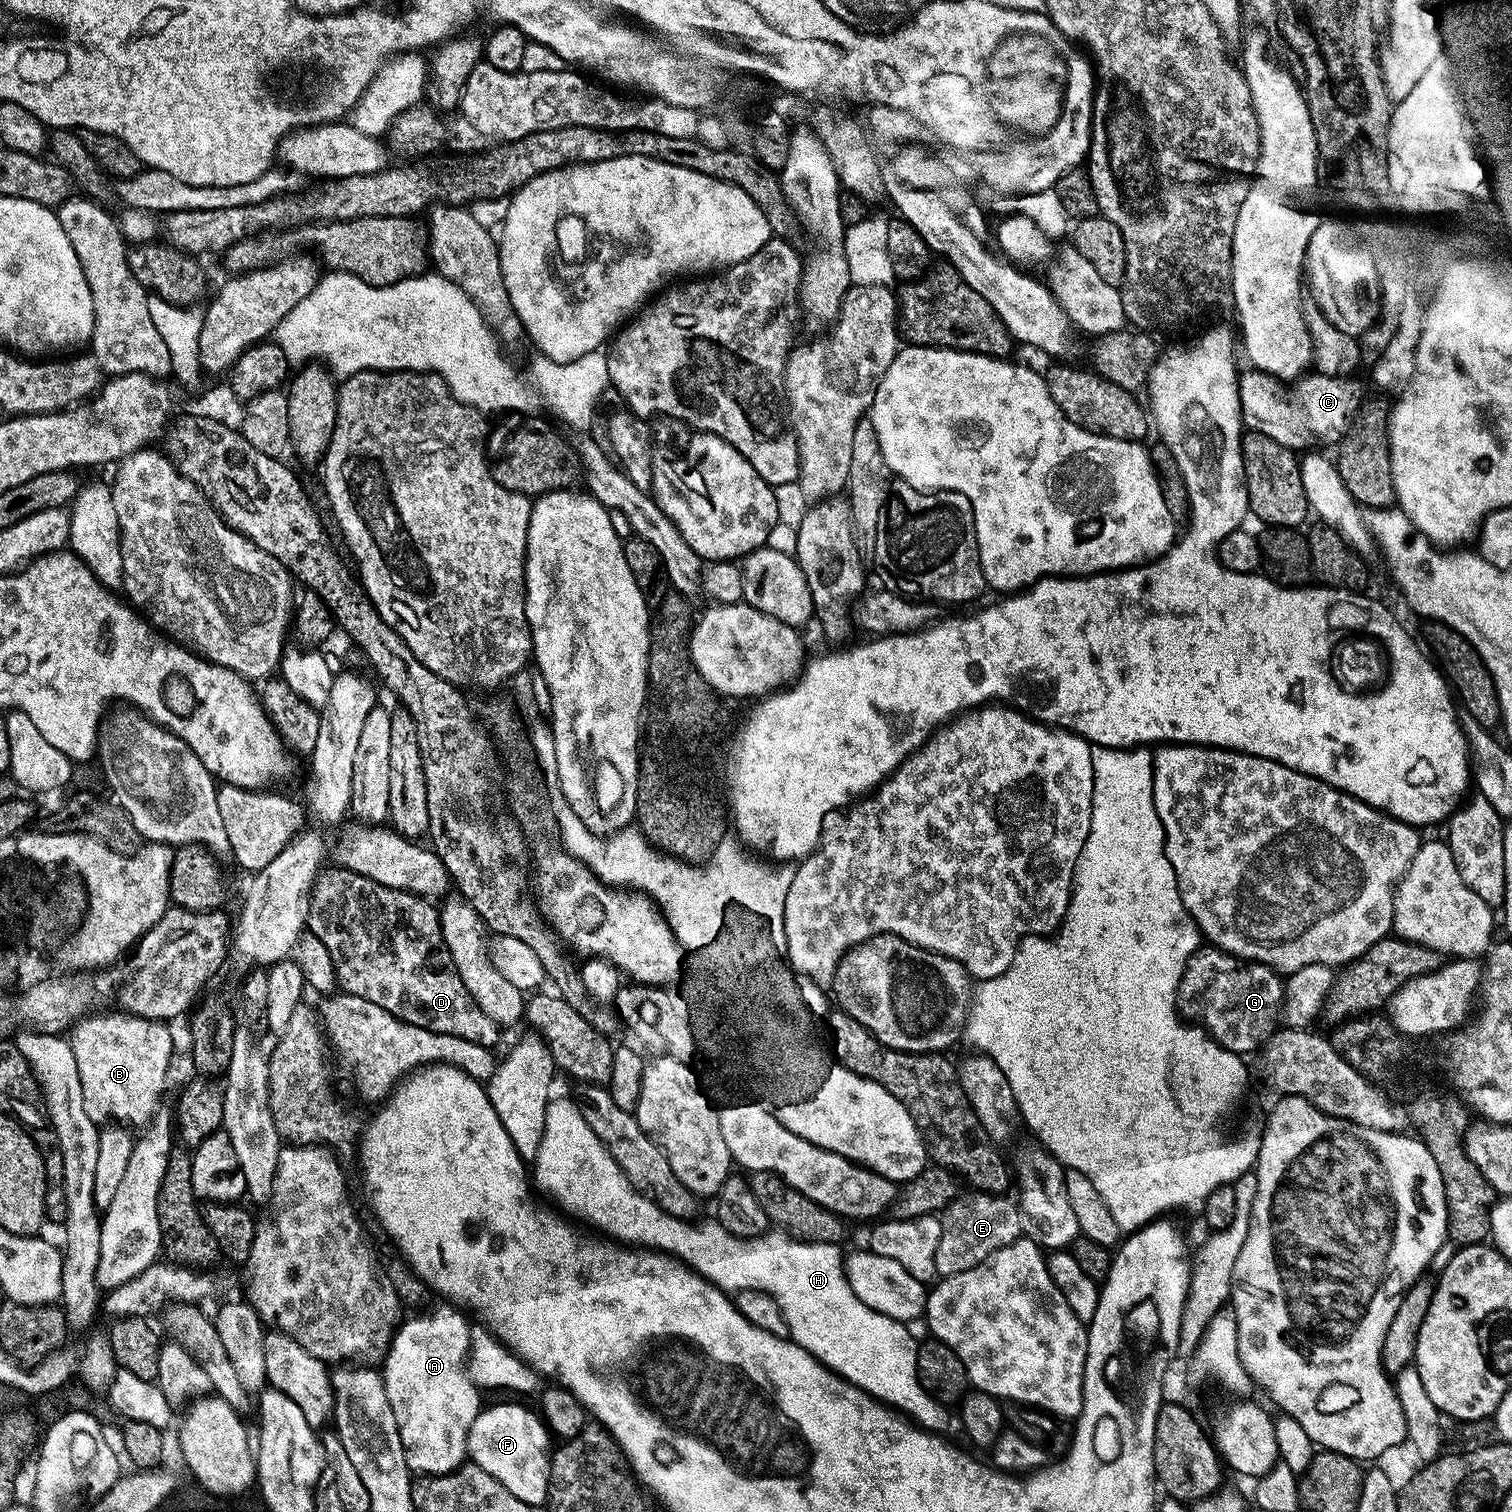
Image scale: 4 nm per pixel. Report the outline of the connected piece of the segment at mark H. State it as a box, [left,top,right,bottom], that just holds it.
[534,1097,962,1438]

